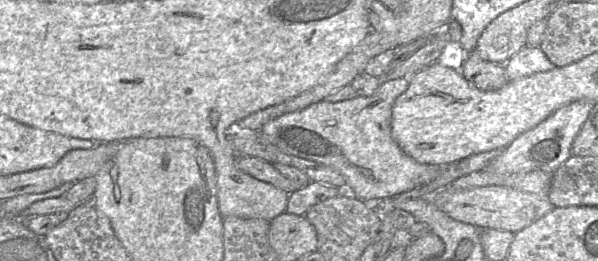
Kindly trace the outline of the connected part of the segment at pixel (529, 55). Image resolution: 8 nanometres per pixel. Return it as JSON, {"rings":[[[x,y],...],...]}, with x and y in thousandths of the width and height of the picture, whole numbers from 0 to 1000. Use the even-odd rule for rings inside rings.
{"rings":[[[878,176],[856,215],[843,257],[853,314],[895,280],[920,272],[930,253],[901,176]]]}

